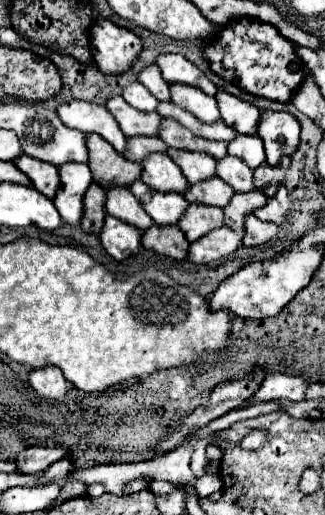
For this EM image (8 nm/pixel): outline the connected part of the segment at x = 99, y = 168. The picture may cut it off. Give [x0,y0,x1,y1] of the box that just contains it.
[86,134,142,190]

